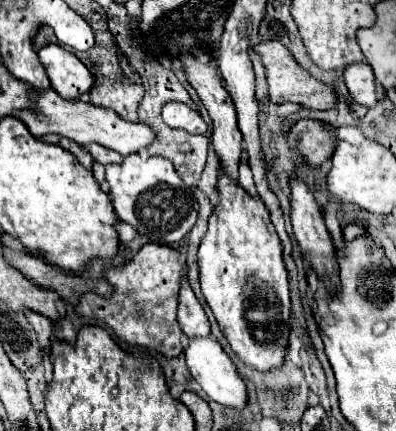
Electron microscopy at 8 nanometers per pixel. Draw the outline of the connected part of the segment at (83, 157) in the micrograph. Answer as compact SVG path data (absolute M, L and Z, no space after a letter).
M46 134L46 136L42 136L40 140L42 140L42 142L48 142L48 144L58 144L58 146L62 146L64 150L72 152L84 168L92 170L92 162L94 162L94 160L92 160L92 156L90 156L90 154L88 154L80 144L70 142L68 138L64 138L64 136L56 136L56 134Z

